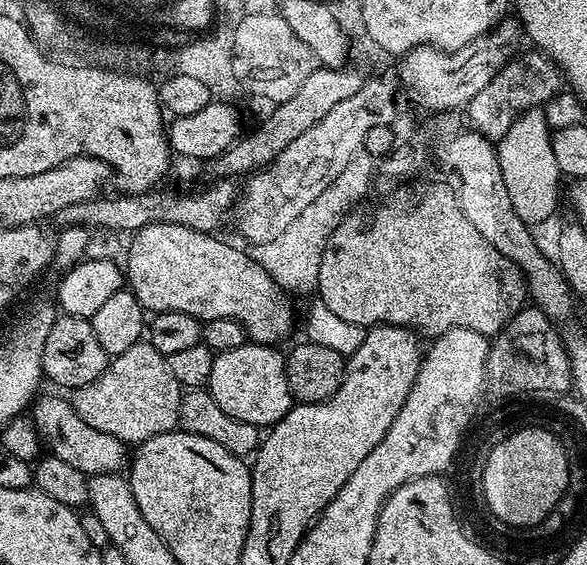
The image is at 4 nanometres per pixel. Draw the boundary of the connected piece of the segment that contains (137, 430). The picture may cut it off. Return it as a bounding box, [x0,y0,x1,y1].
[74,343,181,443]

